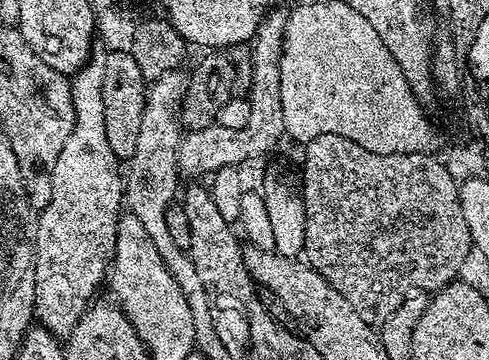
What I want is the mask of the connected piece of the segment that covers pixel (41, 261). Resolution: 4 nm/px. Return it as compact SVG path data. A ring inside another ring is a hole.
M88 62L74 73L71 97L75 121L57 162L53 162L51 197L35 221L35 315L38 323L56 338L66 338L83 316L91 295L109 276L109 265L115 254L115 231L121 219L121 172L115 169L117 157L111 152L105 134L103 113L103 64Z

